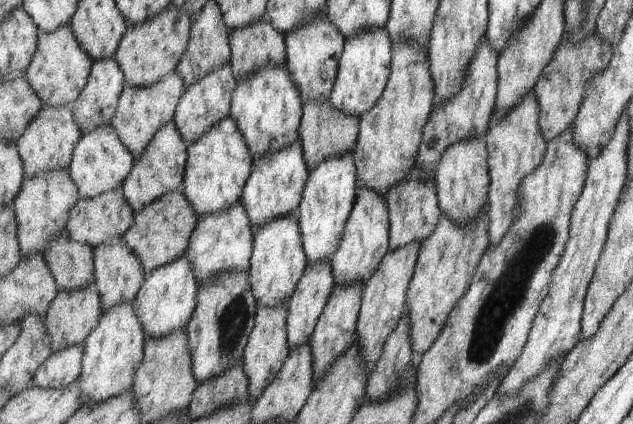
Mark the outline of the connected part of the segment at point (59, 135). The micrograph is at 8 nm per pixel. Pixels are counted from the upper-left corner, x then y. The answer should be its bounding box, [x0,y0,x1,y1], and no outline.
[18,105,82,178]

